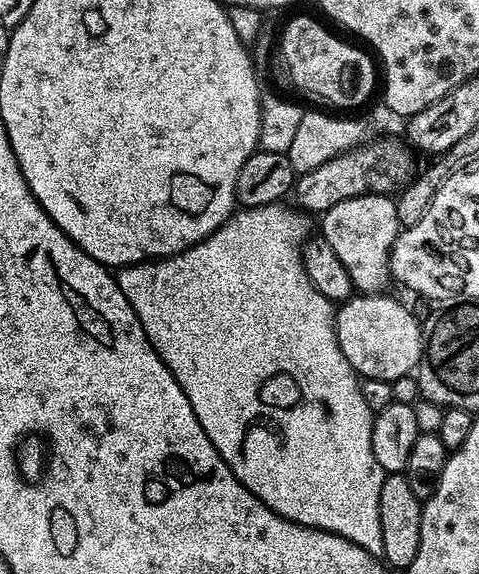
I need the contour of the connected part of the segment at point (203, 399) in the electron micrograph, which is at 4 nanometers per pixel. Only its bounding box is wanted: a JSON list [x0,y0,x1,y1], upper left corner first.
[116,201,387,548]

